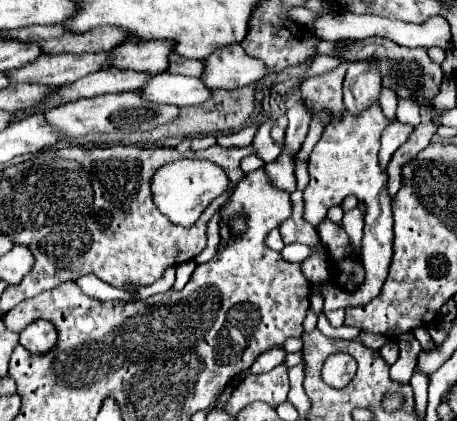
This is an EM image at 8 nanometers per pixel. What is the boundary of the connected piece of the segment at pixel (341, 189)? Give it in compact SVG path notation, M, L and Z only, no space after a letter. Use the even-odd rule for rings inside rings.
M379 104L365 108L361 114L353 116L347 110L341 112L341 118L331 120L323 130L319 142L315 144L313 152L309 154L307 170L309 170L309 184L303 192L303 218L313 224L315 228L325 220L327 210L331 206L339 206L347 194L357 196L361 202L367 204L365 216L365 246L363 246L363 268L365 268L365 282L353 294L339 294L339 288L329 284L319 284L325 306L323 312L331 312L337 308L347 306L363 306L371 302L379 292L387 278L389 260L393 256L393 214L391 214L391 198L387 194L387 174L379 168L379 138L385 126L393 124L395 120L387 118Z

